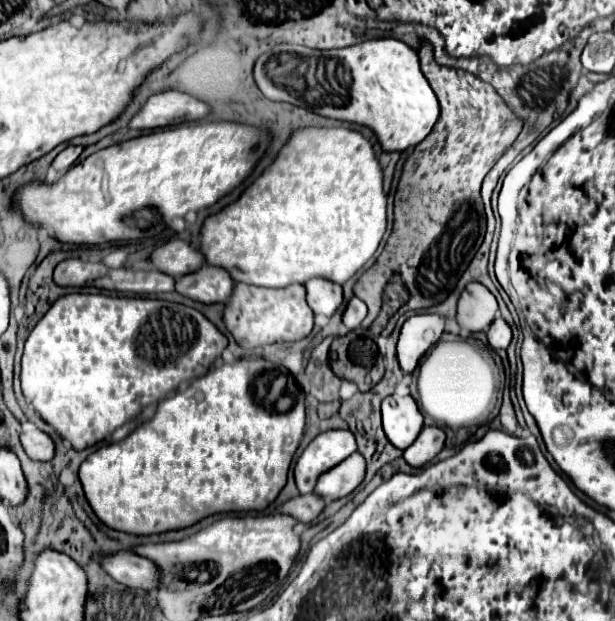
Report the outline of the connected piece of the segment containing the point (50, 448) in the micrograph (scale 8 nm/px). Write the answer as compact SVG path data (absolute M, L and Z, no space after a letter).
M26 431L20 435L20 443L32 461L50 461L54 457L54 441L44 431Z

